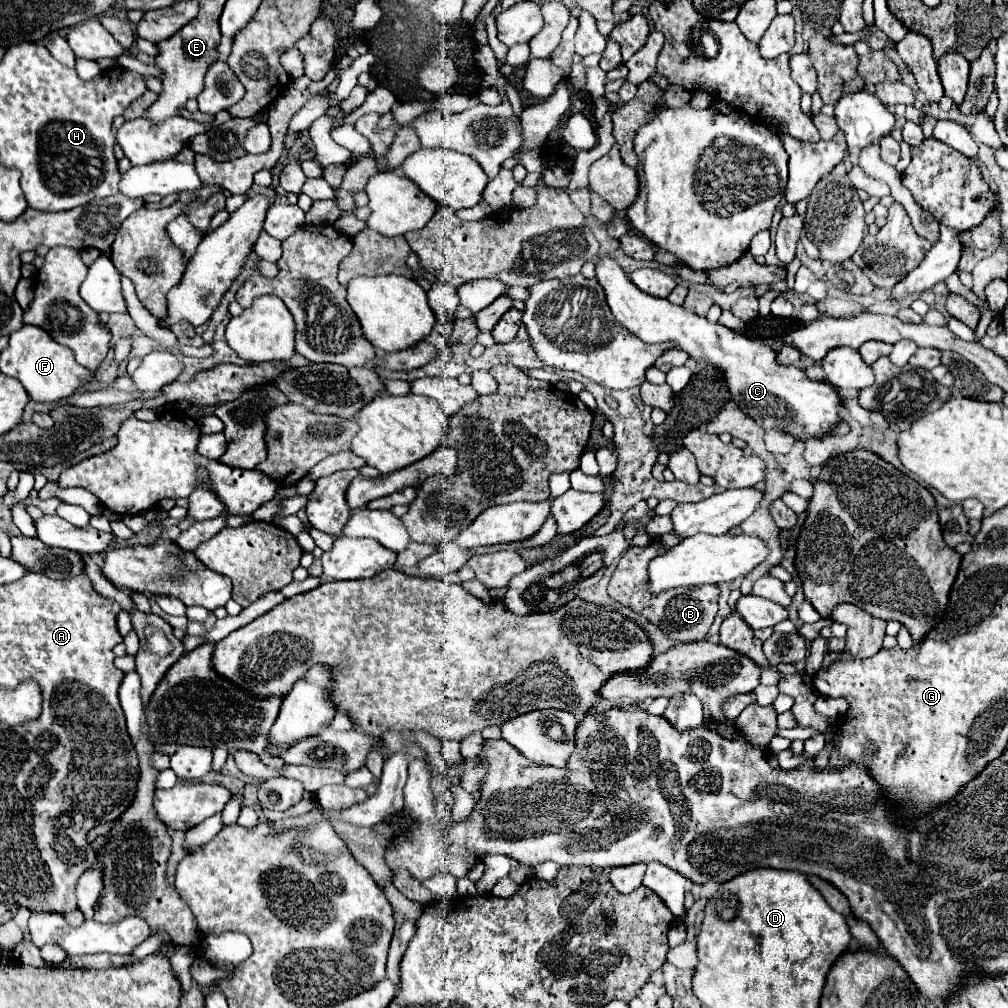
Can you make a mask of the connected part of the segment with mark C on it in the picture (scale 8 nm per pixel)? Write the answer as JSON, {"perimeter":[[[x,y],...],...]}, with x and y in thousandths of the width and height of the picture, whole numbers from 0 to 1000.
{"perimeter":[[[600,255],[590,263],[592,279],[602,293],[602,303],[620,326],[640,340],[670,340],[672,346],[680,348],[686,356],[711,364],[721,378],[725,396],[747,418],[753,418],[759,428],[771,426],[789,436],[803,438],[824,432],[824,428],[834,420],[836,394],[824,380],[807,378],[789,362],[775,362],[771,358],[771,348],[759,340],[741,336],[713,320],[703,320],[699,314],[668,303],[662,297],[634,289],[608,257]]]}

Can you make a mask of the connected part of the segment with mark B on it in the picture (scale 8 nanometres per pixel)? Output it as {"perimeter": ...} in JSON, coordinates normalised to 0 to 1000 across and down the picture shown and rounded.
{"perimeter":[[[648,537],[642,543],[628,543],[624,545],[612,564],[608,566],[608,572],[604,576],[604,592],[608,596],[614,596],[616,600],[624,602],[626,606],[634,608],[636,612],[648,616],[664,634],[672,638],[688,638],[688,636],[697,636],[701,632],[701,626],[711,610],[711,592],[713,584],[711,580],[693,580],[693,582],[684,582],[684,584],[666,584],[656,590],[646,590],[642,584],[642,559],[660,549],[660,545]]]}

